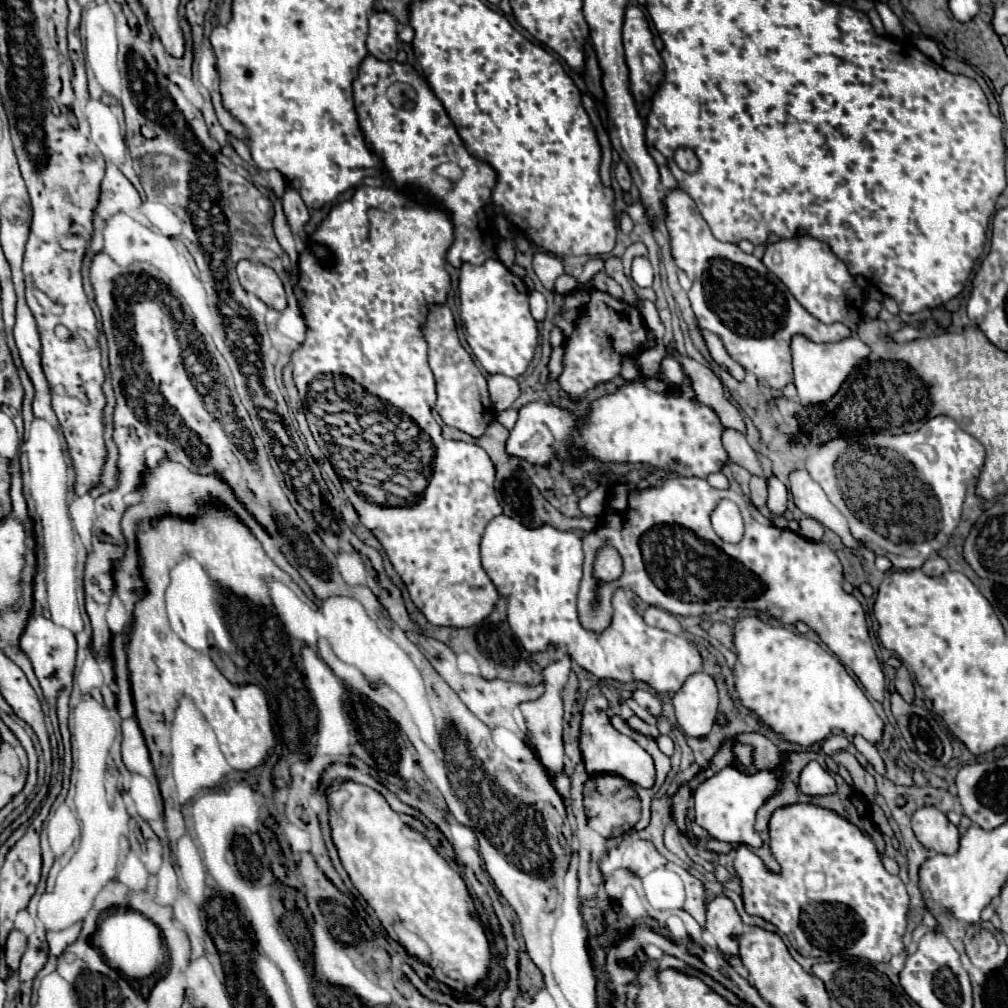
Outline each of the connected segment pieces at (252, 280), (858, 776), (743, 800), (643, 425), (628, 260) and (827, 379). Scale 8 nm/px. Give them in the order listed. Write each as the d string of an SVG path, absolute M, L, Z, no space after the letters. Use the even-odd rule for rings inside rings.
M240 260L236 270L238 270L240 284L246 292L256 294L266 306L270 306L278 312L282 312L286 308L284 286L272 268L268 268L264 264Z
M838 752L836 756L834 756L834 760L838 758L838 762L840 764L844 764L846 768L848 768L848 772L850 772L850 776L852 776L852 780L854 780L854 788L868 800L868 802L874 802L874 796L876 796L876 782L874 782L874 778L858 764L858 760L852 756L852 754L848 754L848 752Z
M730 764L720 770L720 774L714 774L702 784L702 790L694 792L694 808L696 808L696 822L710 834L710 838L730 844L746 844L746 846L760 846L762 840L754 832L754 816L758 808L772 798L782 788L782 774L778 770L758 770L756 774L746 774L736 764Z
M686 380L686 388L674 394L656 394L648 390L640 382L632 382L624 388L620 388L616 394L608 394L604 398L598 398L592 402L590 408L590 420L586 424L578 422L572 412L562 410L554 404L546 402L530 402L520 408L518 422L510 430L510 438L506 442L506 452L510 456L526 458L532 464L546 464L557 456L561 461L564 458L578 454L579 450L588 451L589 454L598 456L604 462L634 462L634 464L652 464L662 470L674 470L682 476L698 476L706 478L710 472L718 472L724 462L728 460L728 454L720 442L724 426L720 424L714 410L710 410L704 404L694 402L694 390L690 386L690 380Z
M632 244L632 246L628 246L626 252L624 252L624 256L622 256L624 268L630 268L630 264L632 264L632 260L634 260L636 256L646 256L646 254L648 254L648 250L646 250L644 244Z
M796 334L792 338L792 360L794 360L794 384L798 390L800 402L808 406L812 402L826 402L828 398L832 398L832 394L838 392L838 388L852 372L852 368L868 354L870 354L870 348L856 334L840 342L822 342L822 344L812 342L802 334Z

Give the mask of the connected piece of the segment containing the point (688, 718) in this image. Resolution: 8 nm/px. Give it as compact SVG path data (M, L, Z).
M706 672L692 674L672 698L680 730L690 738L706 738L718 714L718 688Z

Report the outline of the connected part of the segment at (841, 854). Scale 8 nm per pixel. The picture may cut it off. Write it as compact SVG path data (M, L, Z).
M796 804L776 810L770 818L768 832L772 854L776 854L782 868L780 874L768 872L764 862L746 846L736 848L734 870L740 880L744 908L750 916L760 916L774 924L802 956L822 956L822 952L832 956L832 952L836 952L866 958L870 962L890 962L892 956L902 954L908 892L900 876L886 872L880 854L868 836L836 812L814 804Z

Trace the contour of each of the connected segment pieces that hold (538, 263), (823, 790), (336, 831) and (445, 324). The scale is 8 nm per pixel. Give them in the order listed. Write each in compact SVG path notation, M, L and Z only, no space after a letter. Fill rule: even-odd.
M536 252L534 258L532 258L532 266L534 266L536 276L544 284L544 288L548 288L550 292L554 292L554 280L556 280L556 276L564 274L562 264L556 258L548 256L546 252Z
M810 762L800 774L800 790L808 796L828 796L836 792L836 782L818 762Z
M352 780L342 782L342 788L348 792L348 800L340 810L330 810L330 830L332 842L340 854L340 862L348 872L356 890L364 896L368 906L378 914L378 920L396 938L394 922L400 922L408 932L416 934L422 942L428 944L432 966L444 970L448 978L464 980L468 986L478 984L490 962L490 948L484 928L476 916L474 902L466 890L464 880L450 868L450 864L432 848L428 838L400 820L400 816L388 806L382 794L376 790L356 784Z
M432 306L426 326L424 326L424 336L428 342L428 362L436 378L436 390L438 390L438 400L436 400L436 410L442 416L442 420L448 426L454 426L474 438L480 438L486 428L494 420L494 410L486 388L486 378L482 376L480 368L474 364L472 356L464 350L460 344L458 332L456 332L456 322L448 306Z

